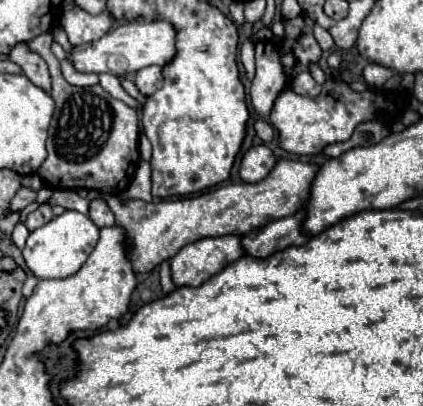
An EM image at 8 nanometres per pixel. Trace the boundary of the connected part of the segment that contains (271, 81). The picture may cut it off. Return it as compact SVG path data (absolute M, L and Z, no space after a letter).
M273 41L255 43L255 63L257 63L257 71L251 81L249 97L253 109L261 117L267 117L283 85L287 85L287 77L279 63L277 45Z

